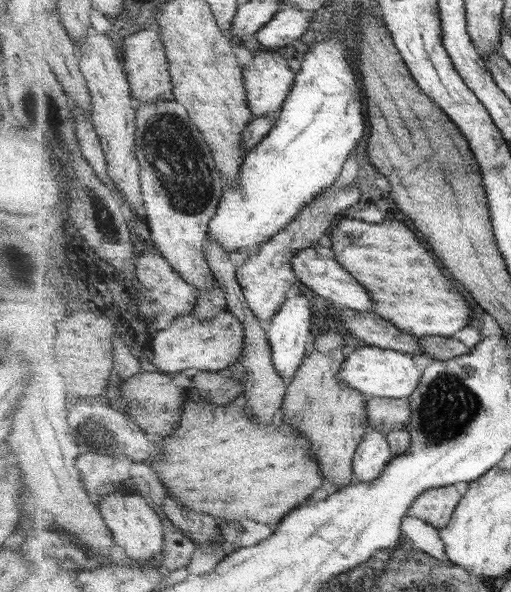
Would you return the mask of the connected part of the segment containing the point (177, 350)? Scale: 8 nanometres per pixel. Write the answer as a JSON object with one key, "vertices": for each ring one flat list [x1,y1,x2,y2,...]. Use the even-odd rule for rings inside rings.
{"vertices":[[224,309,213,319,199,319,192,312,176,317,168,328,156,333,150,346,150,362,159,371,171,375,185,369,219,372,241,360,245,344,244,324,230,309]]}

